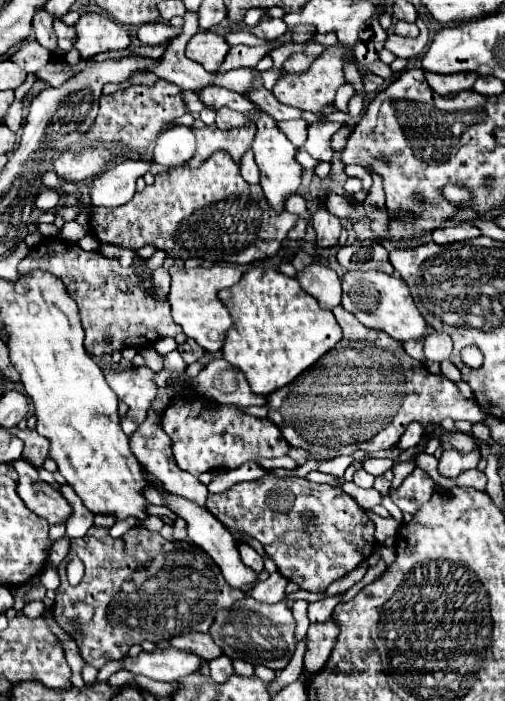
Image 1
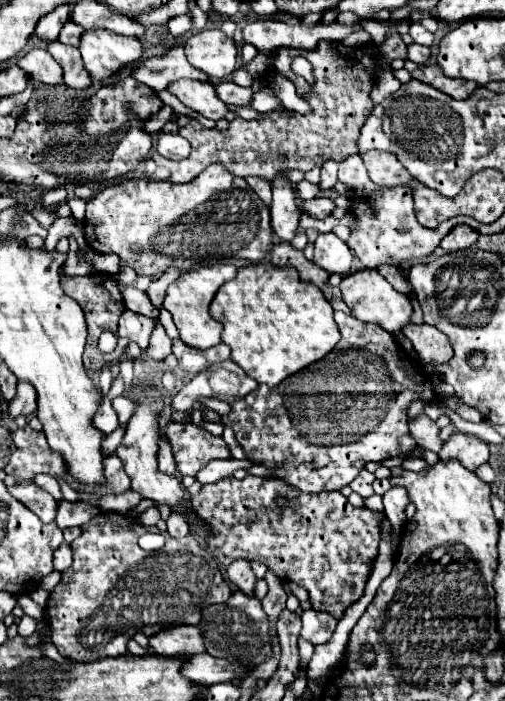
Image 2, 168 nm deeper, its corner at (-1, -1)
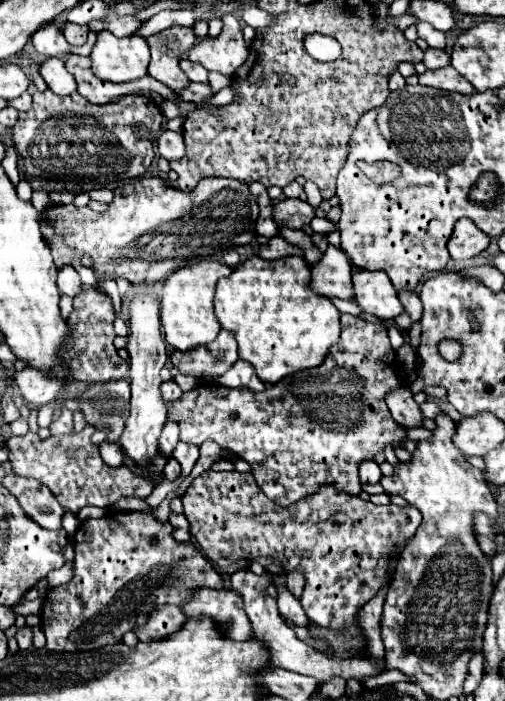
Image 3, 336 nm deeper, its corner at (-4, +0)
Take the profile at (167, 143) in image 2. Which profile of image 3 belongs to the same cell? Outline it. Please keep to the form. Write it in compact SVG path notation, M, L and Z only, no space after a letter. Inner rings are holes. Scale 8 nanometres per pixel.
M164 131L158 137L158 153L160 153L160 157L164 157L168 161L182 159L186 153L184 137L180 133L174 133L174 131Z

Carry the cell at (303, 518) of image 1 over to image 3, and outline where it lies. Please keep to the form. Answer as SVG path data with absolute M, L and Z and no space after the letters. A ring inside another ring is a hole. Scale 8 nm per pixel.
M204 471L190 483L188 491L182 495L182 503L192 537L208 561L212 561L222 573L232 575L250 563L260 563L270 575L302 571L306 585L300 603L308 619L336 633L344 633L352 627L358 609L372 599L388 579L388 557L392 555L392 547L400 545L400 549L404 549L406 541L420 525L420 511L412 505L398 507L390 503L382 507L340 493L338 489L332 489L332 485L324 485L324 489L318 489L312 497L296 501L290 507L280 507L264 497L252 473L238 471Z

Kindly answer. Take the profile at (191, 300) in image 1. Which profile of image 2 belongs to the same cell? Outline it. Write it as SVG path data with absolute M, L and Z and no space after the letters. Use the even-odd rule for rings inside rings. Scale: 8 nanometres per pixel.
M215 264L215 266L197 268L193 272L185 272L175 282L169 284L163 308L169 310L169 314L173 316L173 322L175 322L175 326L179 330L179 338L187 346L197 348L197 350L207 350L207 348L217 346L221 342L223 326L209 316L209 304L211 304L215 292L219 290L219 286L225 284L227 280L231 280L235 274L237 274L235 266L231 266L231 264Z

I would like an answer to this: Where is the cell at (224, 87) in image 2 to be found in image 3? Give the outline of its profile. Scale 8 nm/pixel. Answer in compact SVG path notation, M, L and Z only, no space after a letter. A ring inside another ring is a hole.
M192 83L186 91L180 91L178 95L180 95L184 101L194 101L194 103L198 103L198 101L210 99L210 97L214 95L214 91L212 91L212 87L210 87L208 83Z

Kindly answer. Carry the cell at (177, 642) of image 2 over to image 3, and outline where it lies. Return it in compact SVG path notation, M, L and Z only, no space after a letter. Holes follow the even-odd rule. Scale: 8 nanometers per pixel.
M164 605L164 609L156 609L156 613L152 613L152 617L148 619L148 623L142 629L136 629L136 635L144 643L162 641L168 635L180 631L184 627L186 619L188 617L182 613L180 607Z

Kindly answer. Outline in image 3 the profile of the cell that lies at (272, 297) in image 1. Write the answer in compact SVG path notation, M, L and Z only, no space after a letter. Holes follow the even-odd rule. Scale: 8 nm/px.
M250 257L230 277L218 281L214 313L222 329L232 331L242 361L254 365L264 383L276 383L296 371L316 367L340 339L340 313L310 285L310 265L302 257L266 261Z

